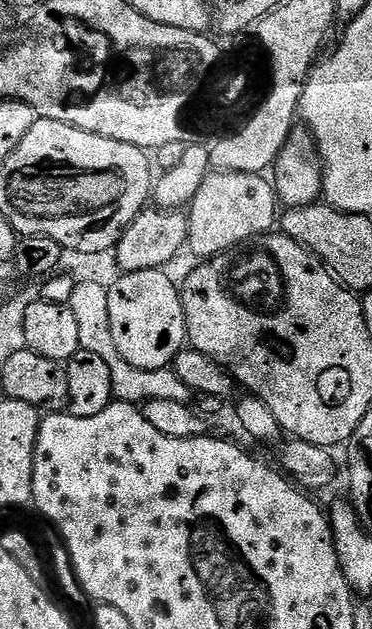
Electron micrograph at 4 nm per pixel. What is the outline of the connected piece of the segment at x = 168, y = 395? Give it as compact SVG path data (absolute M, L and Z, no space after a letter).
M75 283L70 300L71 311L77 319L77 336L79 348L85 352L93 352L101 356L105 364L109 364L109 376L113 380L113 395L118 401L142 404L149 400L177 400L190 403L193 392L181 380L177 380L174 369L146 370L133 368L129 360L117 352L117 344L113 341L113 328L109 328L109 296L108 289L98 284Z

